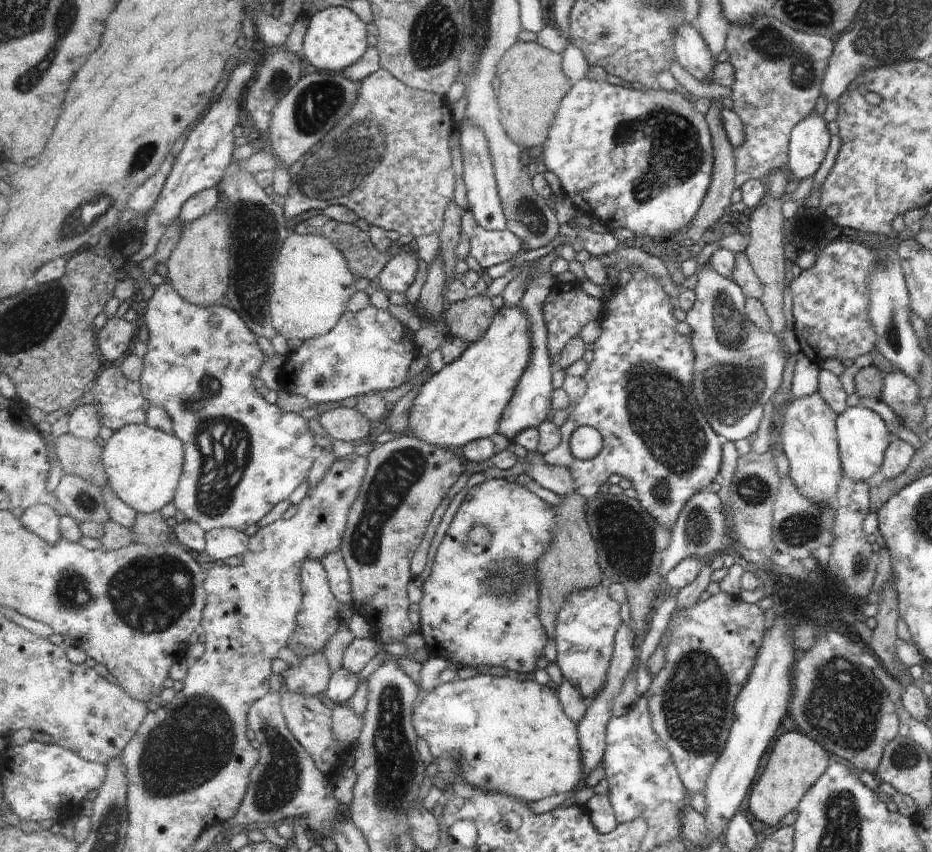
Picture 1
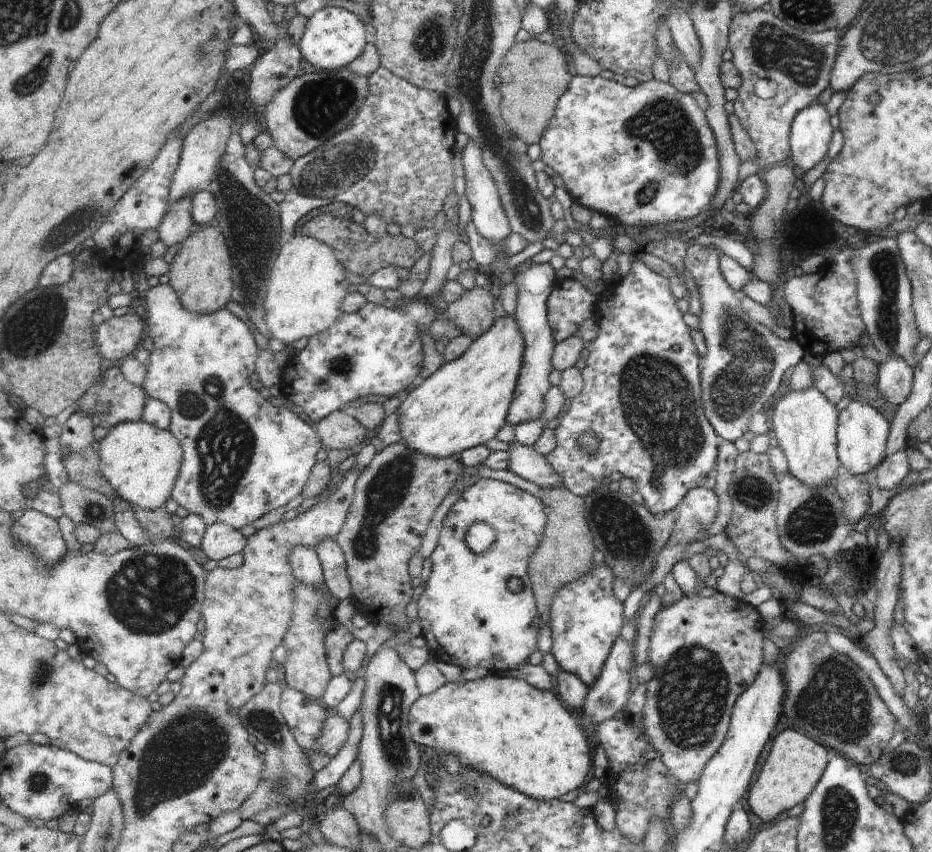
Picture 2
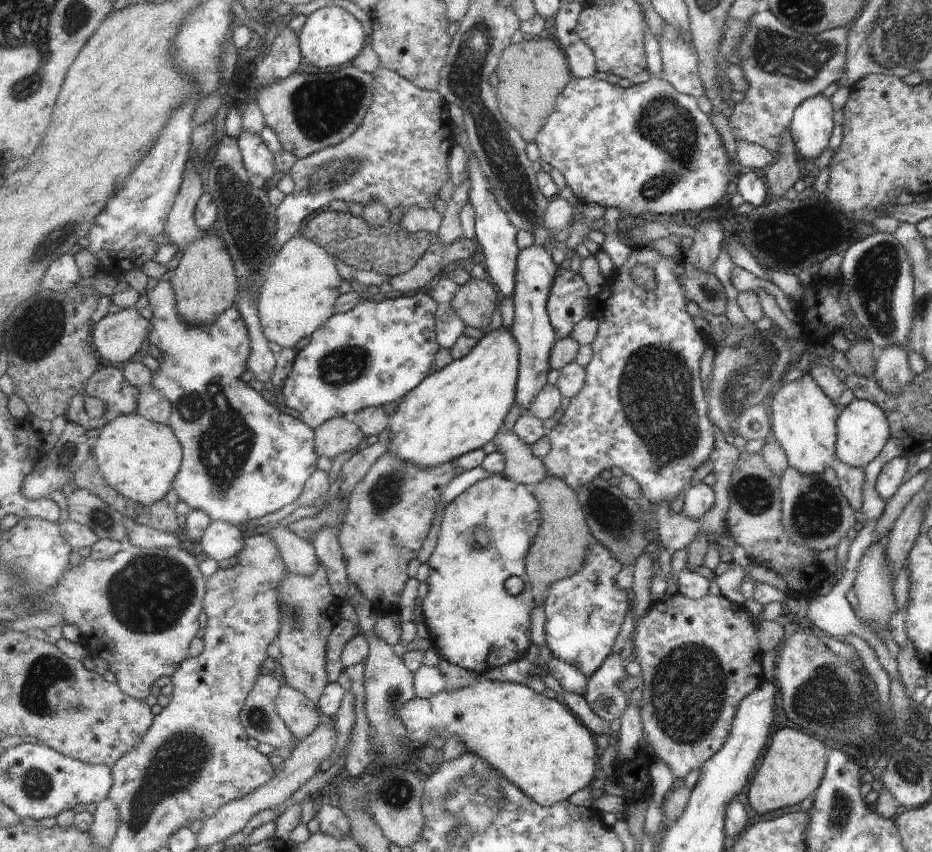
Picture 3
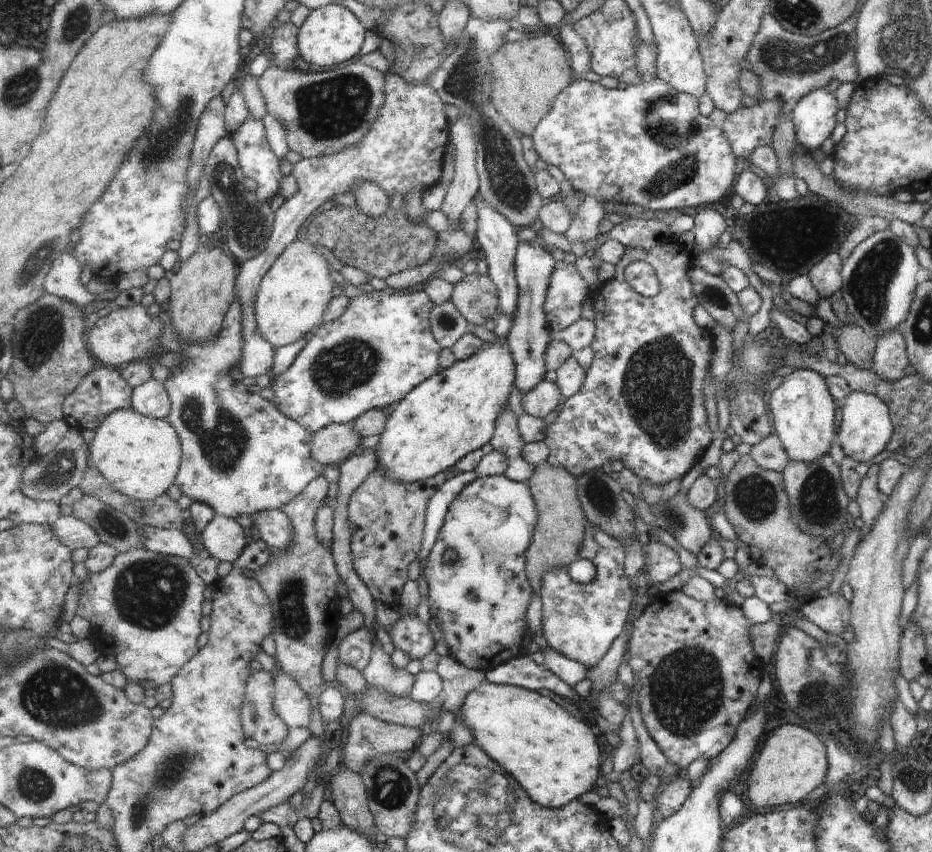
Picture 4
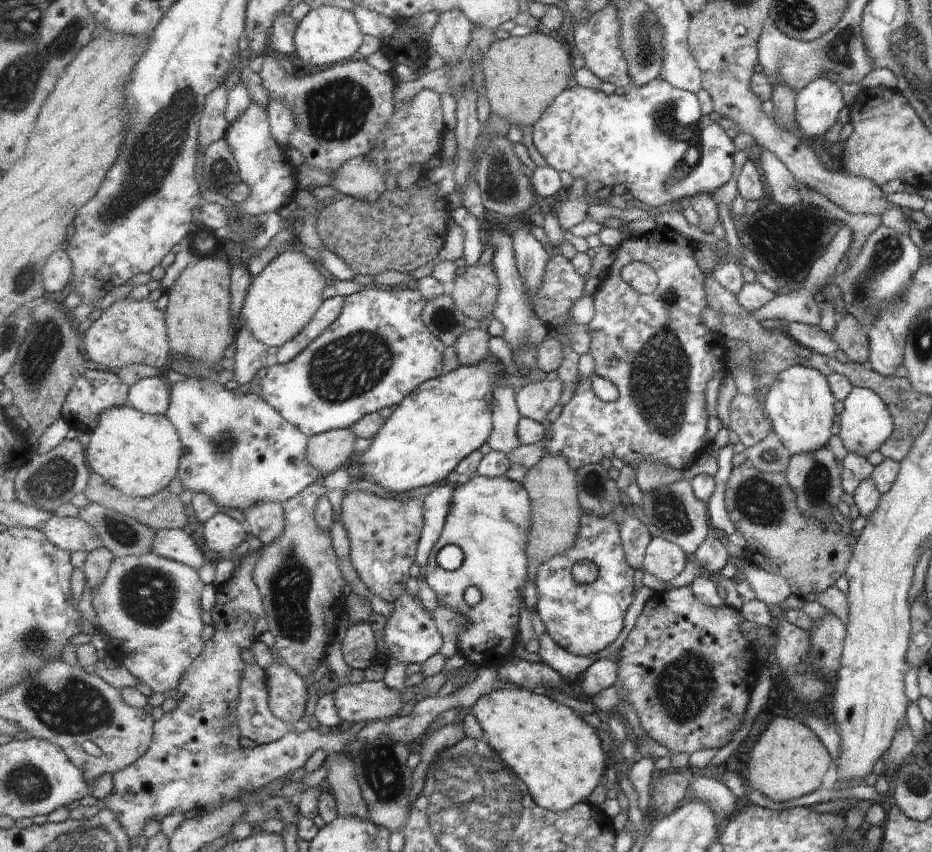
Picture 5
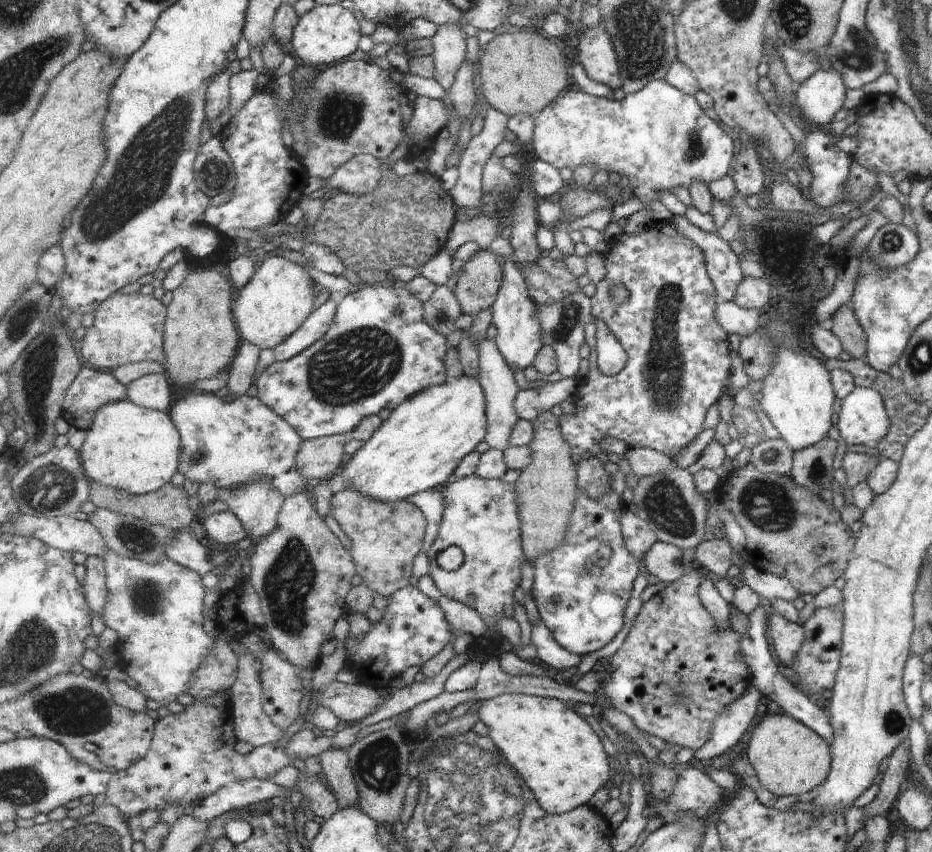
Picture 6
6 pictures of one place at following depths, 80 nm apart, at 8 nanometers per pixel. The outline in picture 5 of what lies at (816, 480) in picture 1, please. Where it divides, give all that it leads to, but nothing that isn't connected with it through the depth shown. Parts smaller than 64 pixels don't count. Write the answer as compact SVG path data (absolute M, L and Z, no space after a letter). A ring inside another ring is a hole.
M793 365L777 373L770 386L763 400L763 413L787 452L800 455L827 446L829 428L835 414L833 403L836 400L829 390L826 376L817 369Z

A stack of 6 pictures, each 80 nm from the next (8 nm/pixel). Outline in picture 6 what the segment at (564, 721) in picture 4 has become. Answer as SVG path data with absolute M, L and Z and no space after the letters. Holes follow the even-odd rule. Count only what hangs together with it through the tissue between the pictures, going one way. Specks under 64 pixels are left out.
M507 693L482 701L479 716L489 728L489 736L508 763L517 770L535 793L539 804L552 815L564 815L577 807L587 805L602 786L609 787L617 770L612 755L605 748L595 728L584 716L567 708L562 700L528 694Z

